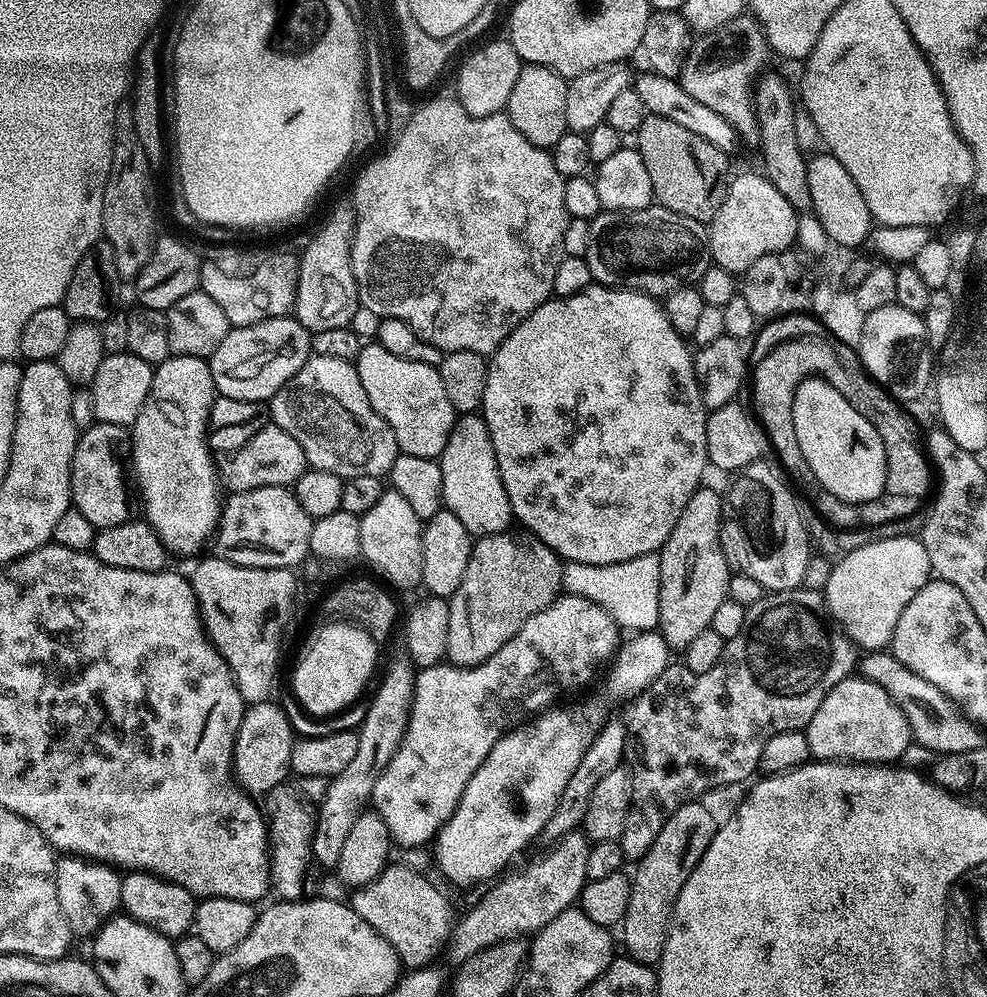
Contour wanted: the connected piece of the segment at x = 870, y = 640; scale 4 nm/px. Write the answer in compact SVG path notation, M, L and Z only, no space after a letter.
M915 535L870 542L870 546L858 546L858 550L850 550L833 563L828 584L822 590L824 603L827 611L832 611L831 619L848 633L857 649L884 650L892 643L902 610L932 575L926 546Z

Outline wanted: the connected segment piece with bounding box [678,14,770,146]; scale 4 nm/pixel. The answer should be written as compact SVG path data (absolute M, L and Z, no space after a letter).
M745 14L726 22L726 26L718 26L718 30L697 35L678 79L686 94L691 94L696 101L722 114L722 118L734 126L737 137L743 143L745 140L756 146L760 142L760 122L754 103L754 85L765 71L763 68L768 64L768 56L770 49L763 26L755 16Z

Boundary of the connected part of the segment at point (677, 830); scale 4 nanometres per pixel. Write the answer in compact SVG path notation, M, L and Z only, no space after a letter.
M704 802L678 806L678 810L666 818L662 830L658 830L658 838L654 838L650 850L646 850L644 857L635 865L636 873L630 876L630 906L626 906L622 931L624 948L628 951L625 953L639 964L659 965L678 894L682 894L686 878L690 878L702 854L706 854L706 846L710 846L717 827L718 820L712 817L711 810Z

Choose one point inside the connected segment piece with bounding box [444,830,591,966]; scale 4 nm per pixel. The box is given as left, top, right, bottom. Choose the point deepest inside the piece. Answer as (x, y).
(523, 903)

